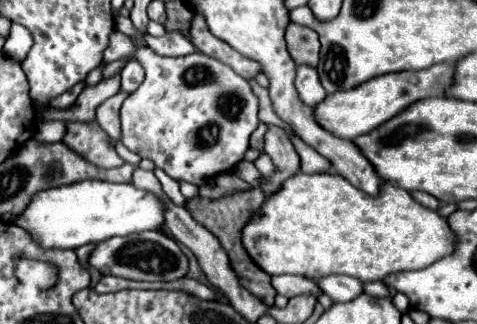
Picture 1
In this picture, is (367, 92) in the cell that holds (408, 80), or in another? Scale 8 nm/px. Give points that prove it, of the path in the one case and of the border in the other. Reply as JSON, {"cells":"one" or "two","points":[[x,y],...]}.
{"cells":"one","points":[[387,79]]}

